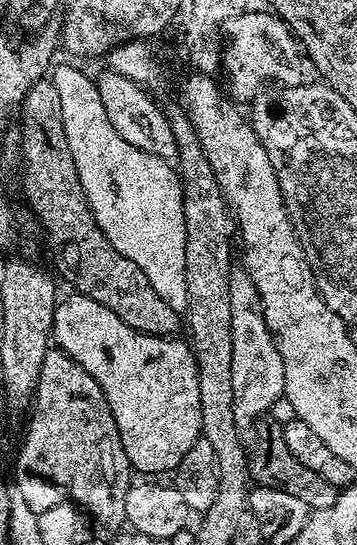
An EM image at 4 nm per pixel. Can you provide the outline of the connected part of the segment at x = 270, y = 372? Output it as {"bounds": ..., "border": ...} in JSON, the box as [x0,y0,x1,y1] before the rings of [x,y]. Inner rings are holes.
{"bounds":[229,267,285,433],"border":[[[234,267],[229,274],[231,290],[231,390],[235,393],[235,426],[248,433],[262,416],[285,395],[283,358],[265,321],[261,299],[253,279],[244,267]]]}

